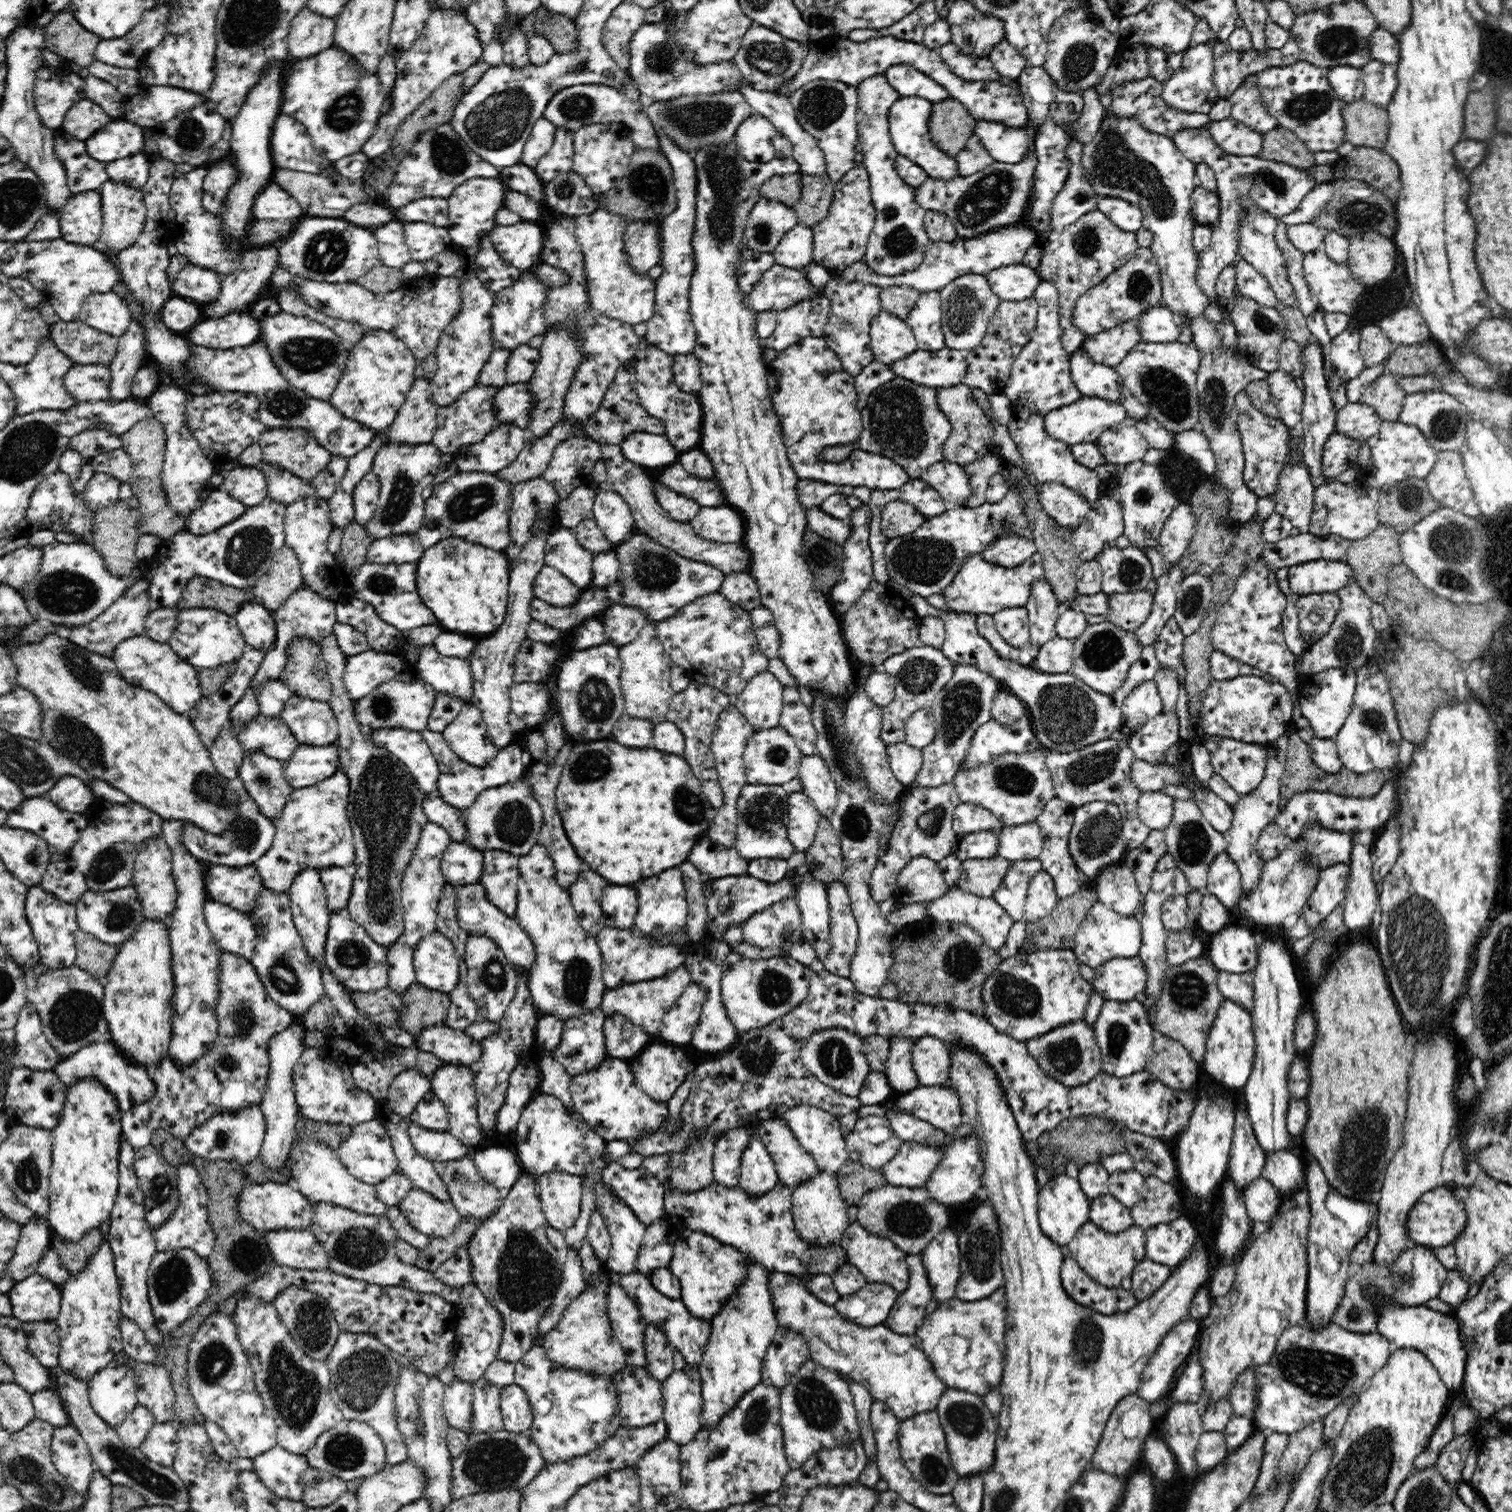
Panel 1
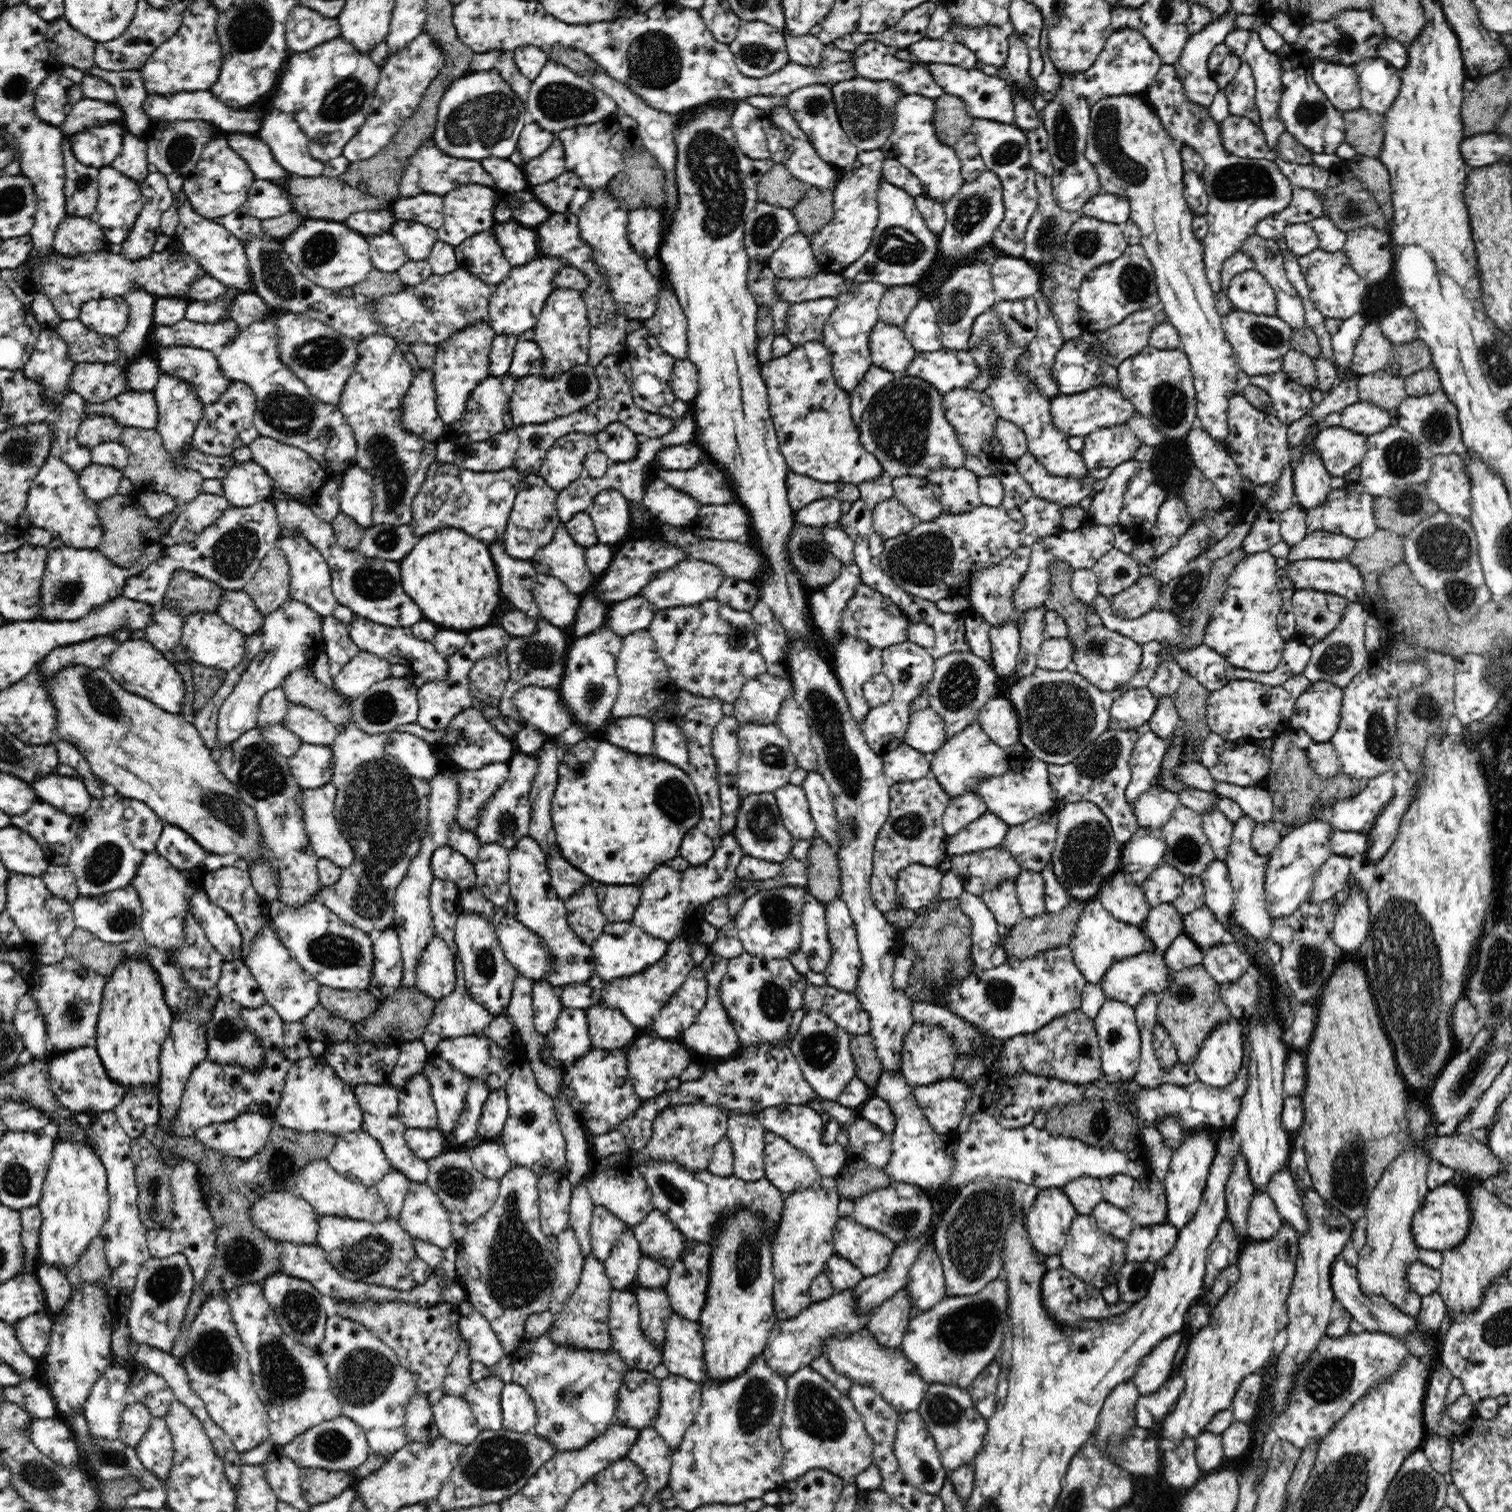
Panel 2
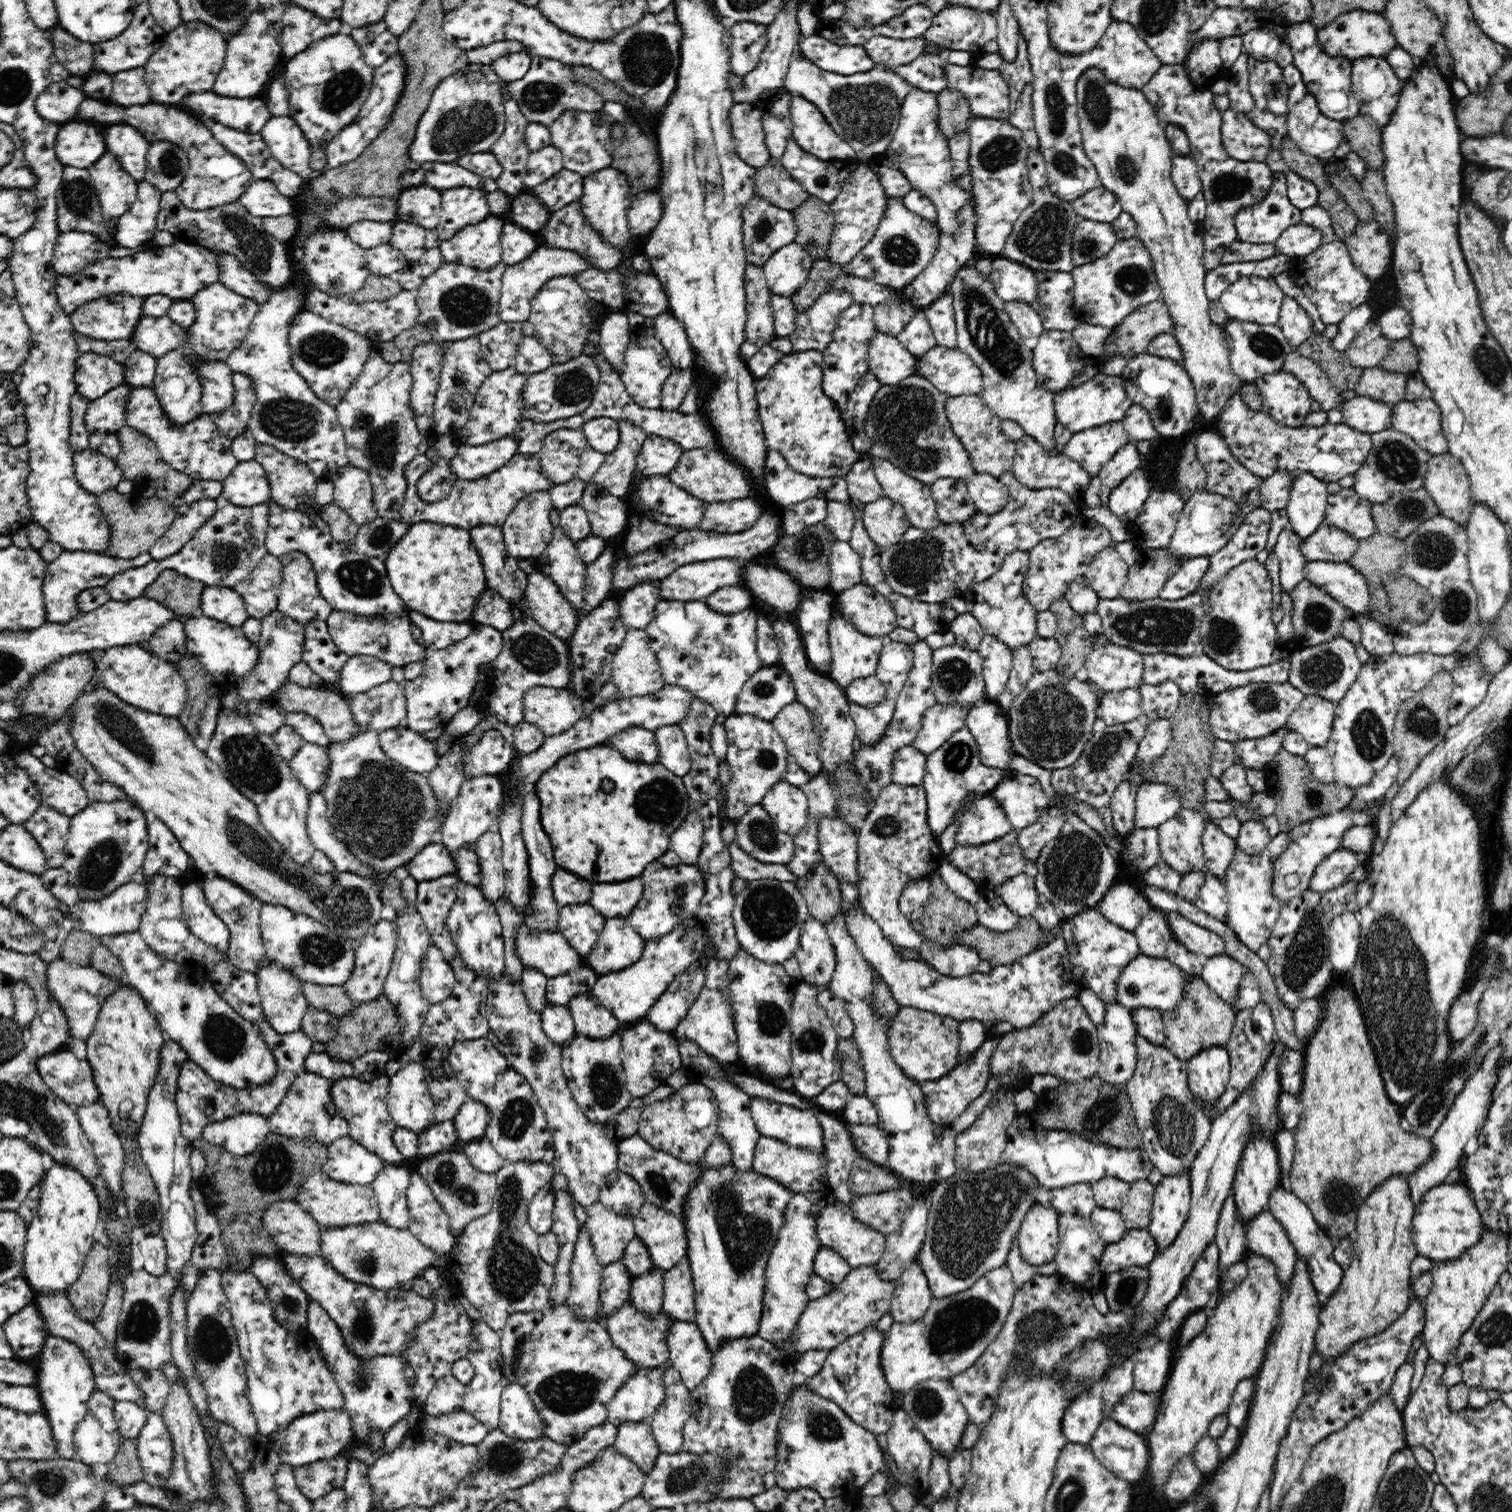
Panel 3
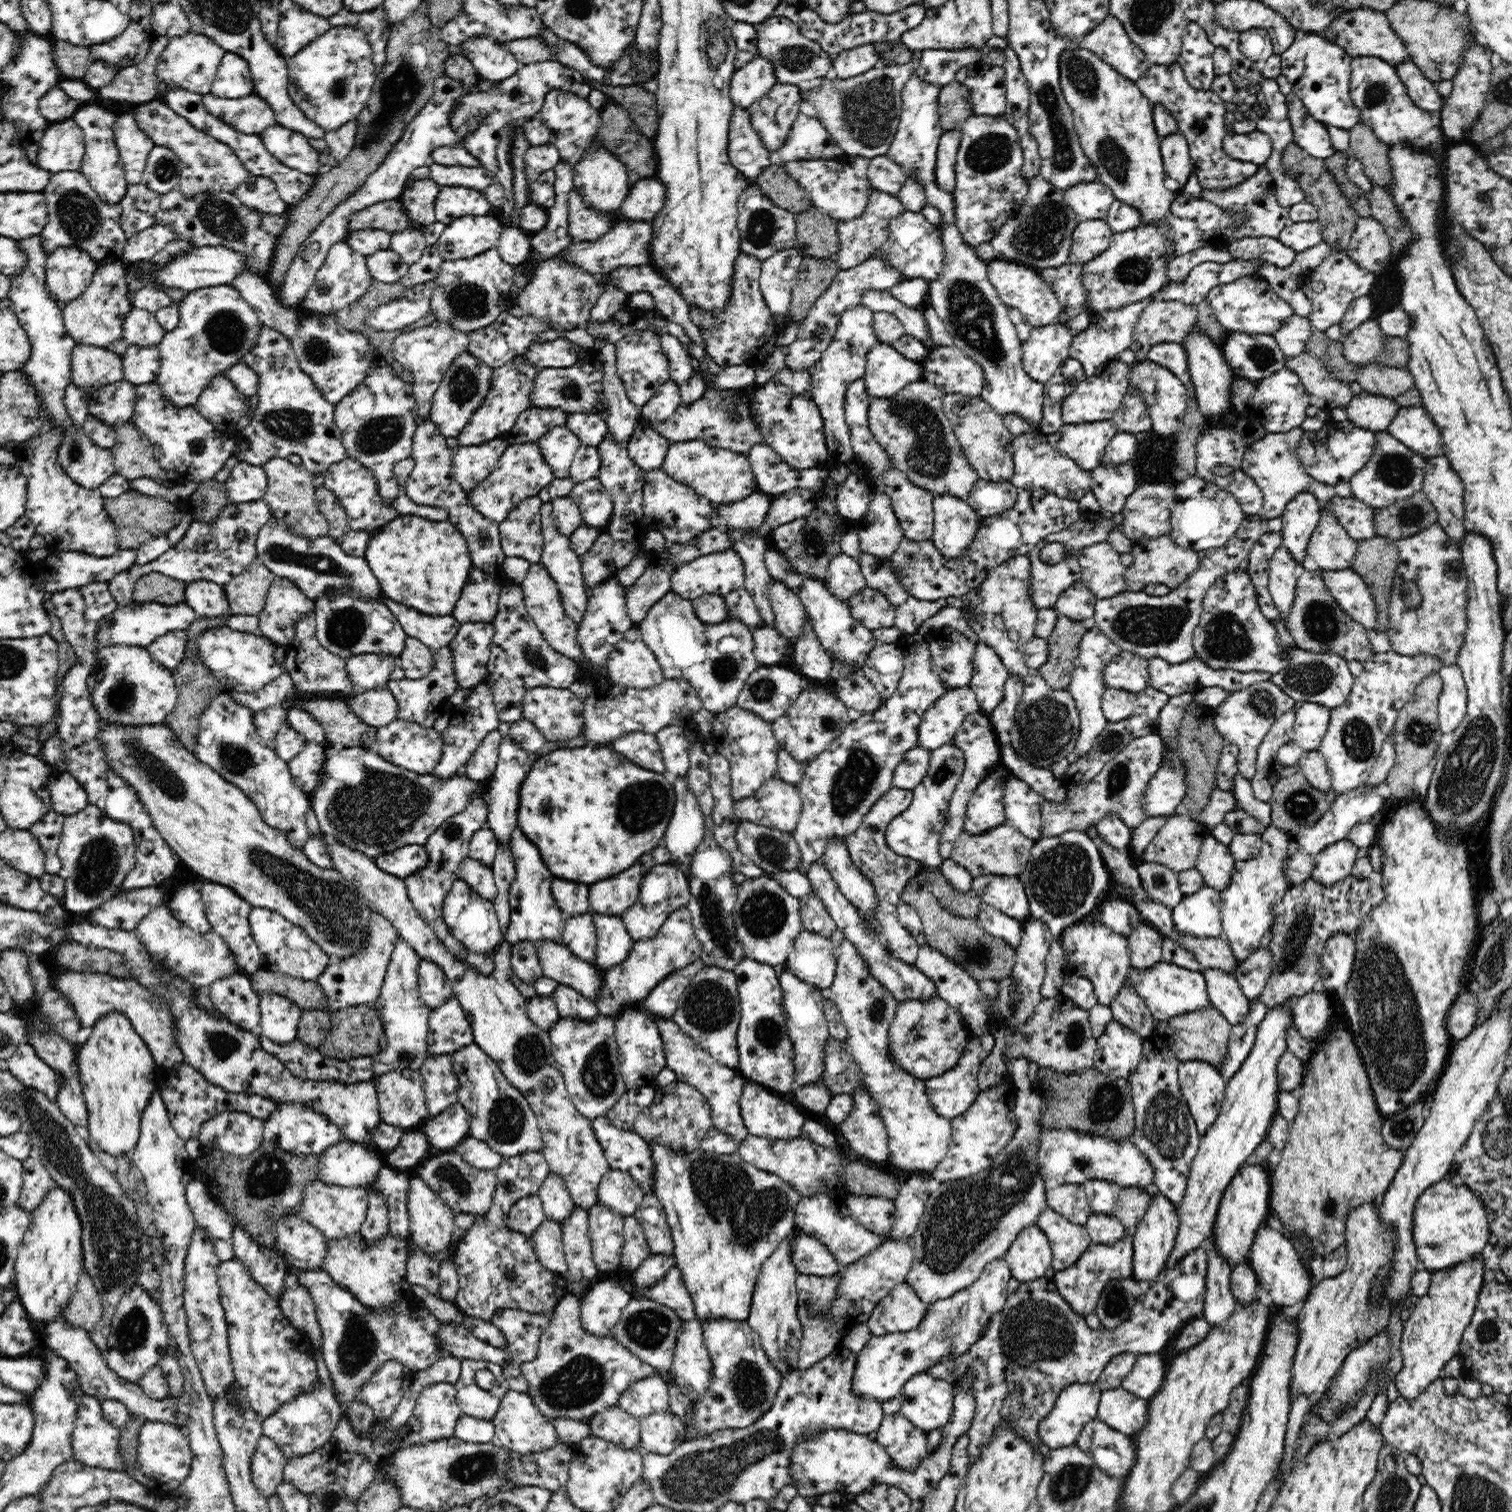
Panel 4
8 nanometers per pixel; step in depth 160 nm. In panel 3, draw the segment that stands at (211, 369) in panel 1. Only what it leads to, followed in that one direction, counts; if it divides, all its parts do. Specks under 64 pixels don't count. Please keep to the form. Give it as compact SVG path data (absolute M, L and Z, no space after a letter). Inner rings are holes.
M295 258L292 261L292 272L295 272L299 282L273 291L268 302L260 308L254 318L245 341L230 353L225 362L233 373L246 374L254 383L257 401L250 412L246 428L256 440L256 444L276 447L284 454L304 462L319 479L330 479L342 466L349 464L347 444L335 407L316 397L291 363L289 329L292 320L303 310L303 286L308 276L304 258Z

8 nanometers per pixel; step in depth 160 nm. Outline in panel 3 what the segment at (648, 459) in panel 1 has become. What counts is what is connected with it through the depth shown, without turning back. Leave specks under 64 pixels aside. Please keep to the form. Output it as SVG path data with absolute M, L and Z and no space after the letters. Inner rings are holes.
M592 418L582 422L580 430L586 437L587 446L605 455L618 444L618 423L615 418Z

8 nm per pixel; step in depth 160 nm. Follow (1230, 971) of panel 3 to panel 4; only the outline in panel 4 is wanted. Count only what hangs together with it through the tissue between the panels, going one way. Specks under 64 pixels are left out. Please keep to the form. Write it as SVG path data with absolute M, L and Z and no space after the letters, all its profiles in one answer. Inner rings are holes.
M1208 969L1203 973L1212 1007L1222 1013L1230 1025L1240 1024L1248 1014L1252 1002L1242 992L1234 973L1220 969Z

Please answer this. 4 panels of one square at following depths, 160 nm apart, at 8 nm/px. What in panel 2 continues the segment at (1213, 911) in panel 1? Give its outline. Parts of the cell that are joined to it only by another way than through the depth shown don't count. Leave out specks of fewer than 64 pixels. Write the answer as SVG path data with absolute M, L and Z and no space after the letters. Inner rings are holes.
M1206 906L1194 912L1182 914L1183 935L1190 937L1203 952L1226 942L1229 943L1232 941L1232 936L1227 934L1217 917Z

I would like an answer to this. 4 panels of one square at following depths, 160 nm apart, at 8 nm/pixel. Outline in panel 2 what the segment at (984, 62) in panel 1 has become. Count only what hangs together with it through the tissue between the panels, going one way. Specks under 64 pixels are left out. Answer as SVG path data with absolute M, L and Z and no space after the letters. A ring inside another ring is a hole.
M922 38L921 41L916 42L914 45L907 47L906 49L896 49L896 56L902 58L904 54L908 55L908 60L912 62L922 63L940 63L940 64L957 64L962 68L975 68L977 56L974 55L968 48L965 48L962 44L950 44L940 38Z

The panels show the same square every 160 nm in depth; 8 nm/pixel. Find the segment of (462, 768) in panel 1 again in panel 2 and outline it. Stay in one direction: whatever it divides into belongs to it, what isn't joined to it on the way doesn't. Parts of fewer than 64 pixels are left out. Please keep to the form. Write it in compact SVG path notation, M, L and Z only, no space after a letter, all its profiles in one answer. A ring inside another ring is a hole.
M444 747L440 748L435 750L435 756L440 771L457 774L462 800L458 804L455 821L462 831L474 833L484 805L508 778L508 763L490 764L481 770L463 770L454 765L445 752Z

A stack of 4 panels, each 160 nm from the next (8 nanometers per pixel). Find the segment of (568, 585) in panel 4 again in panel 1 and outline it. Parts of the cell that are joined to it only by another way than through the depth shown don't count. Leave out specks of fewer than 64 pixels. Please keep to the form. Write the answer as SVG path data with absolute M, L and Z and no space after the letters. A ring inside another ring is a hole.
M557 526L545 537L544 565L562 573L578 588L585 590L592 582L594 553L580 546L572 530Z

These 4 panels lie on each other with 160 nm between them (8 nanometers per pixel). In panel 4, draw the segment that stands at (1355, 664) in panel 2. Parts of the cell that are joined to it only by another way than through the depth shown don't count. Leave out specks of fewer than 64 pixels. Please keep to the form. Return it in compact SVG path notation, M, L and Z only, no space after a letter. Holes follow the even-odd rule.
M1293 648L1290 664L1276 674L1271 674L1268 681L1278 686L1295 702L1316 703L1333 709L1340 706L1351 693L1354 677L1346 665L1346 659L1336 653L1315 653L1309 650Z

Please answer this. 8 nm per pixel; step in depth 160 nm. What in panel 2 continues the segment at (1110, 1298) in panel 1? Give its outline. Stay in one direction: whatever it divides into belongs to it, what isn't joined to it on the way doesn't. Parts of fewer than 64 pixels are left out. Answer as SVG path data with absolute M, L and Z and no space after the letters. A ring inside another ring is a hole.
M1059 1267L1057 1270L1046 1271L1040 1283L1040 1299L1046 1315L1058 1325L1060 1329L1078 1327L1084 1321L1104 1320L1113 1316L1121 1315L1129 1306L1119 1301L1109 1306L1102 1298L1101 1289L1086 1282L1080 1281L1068 1270Z

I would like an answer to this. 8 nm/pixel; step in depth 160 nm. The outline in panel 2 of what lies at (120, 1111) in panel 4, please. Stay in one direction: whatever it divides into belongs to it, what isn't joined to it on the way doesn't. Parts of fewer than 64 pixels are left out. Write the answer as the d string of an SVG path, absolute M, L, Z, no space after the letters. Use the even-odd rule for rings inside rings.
M144 959L123 960L105 984L94 1047L110 1081L122 1085L124 1090L159 1084L159 1056L173 1023L162 994L158 975Z

